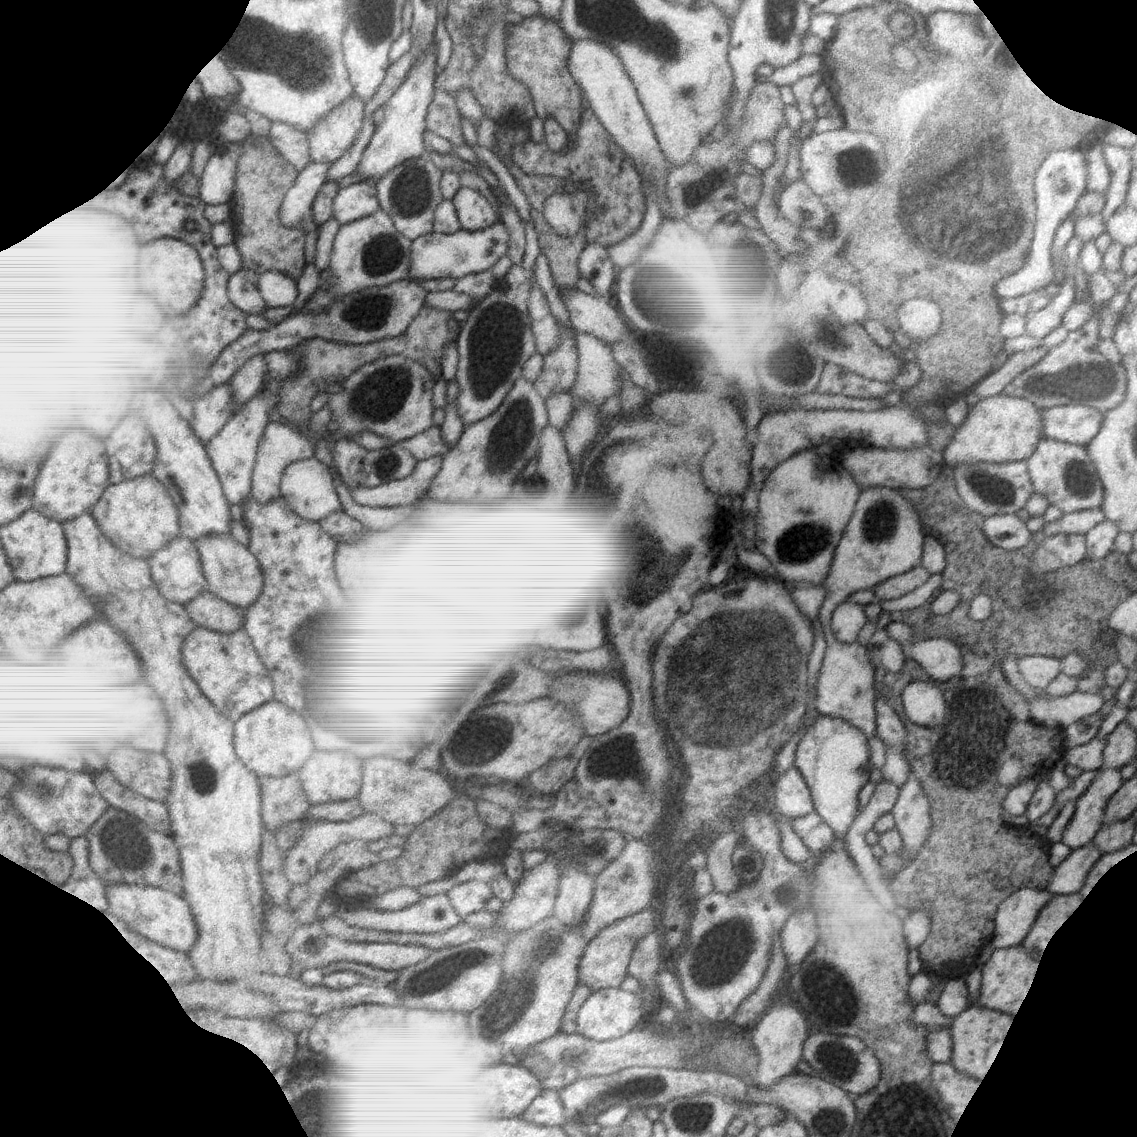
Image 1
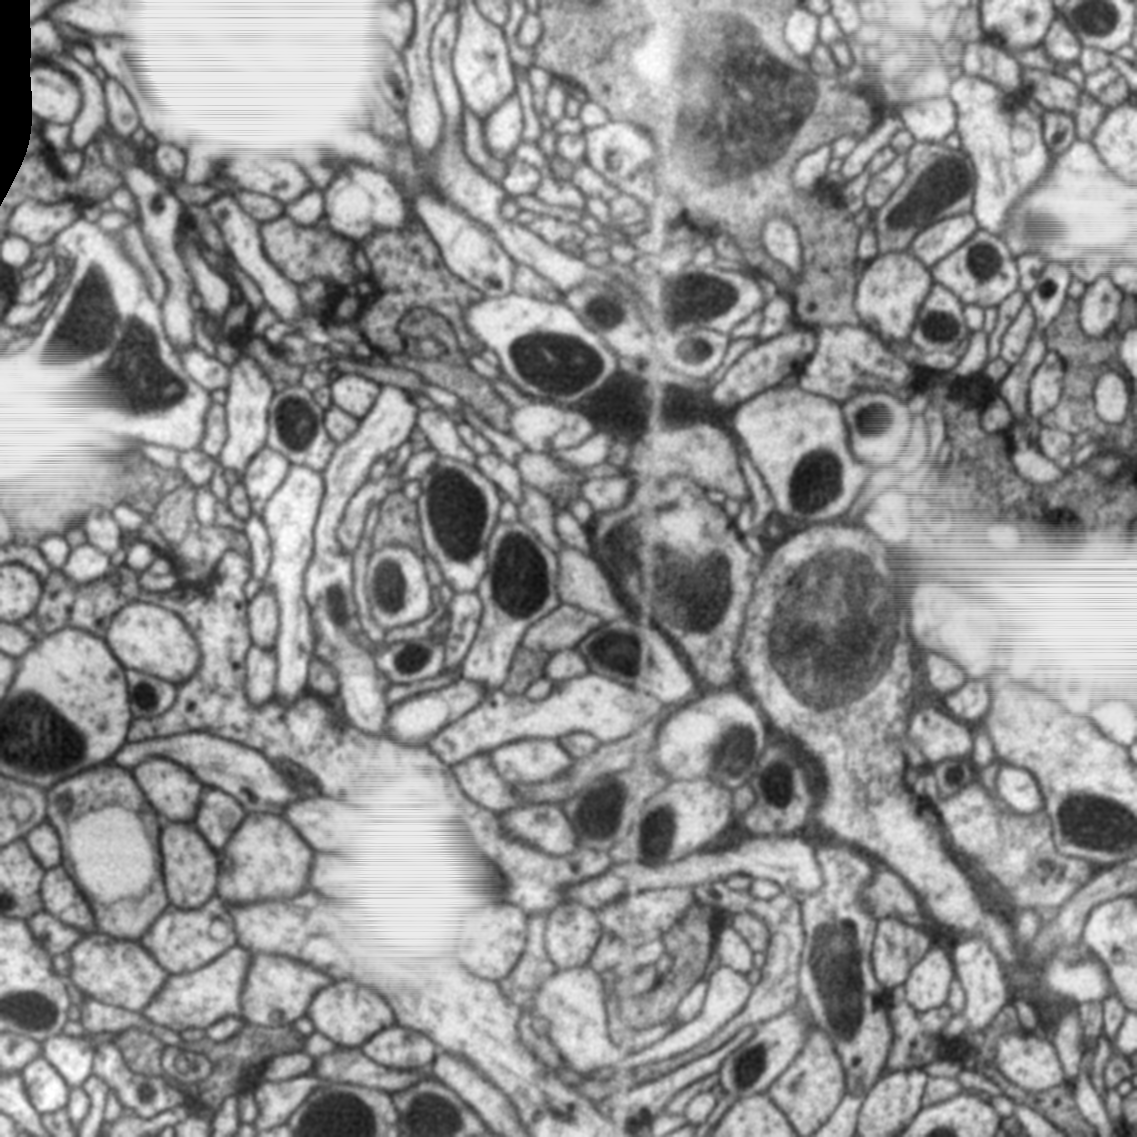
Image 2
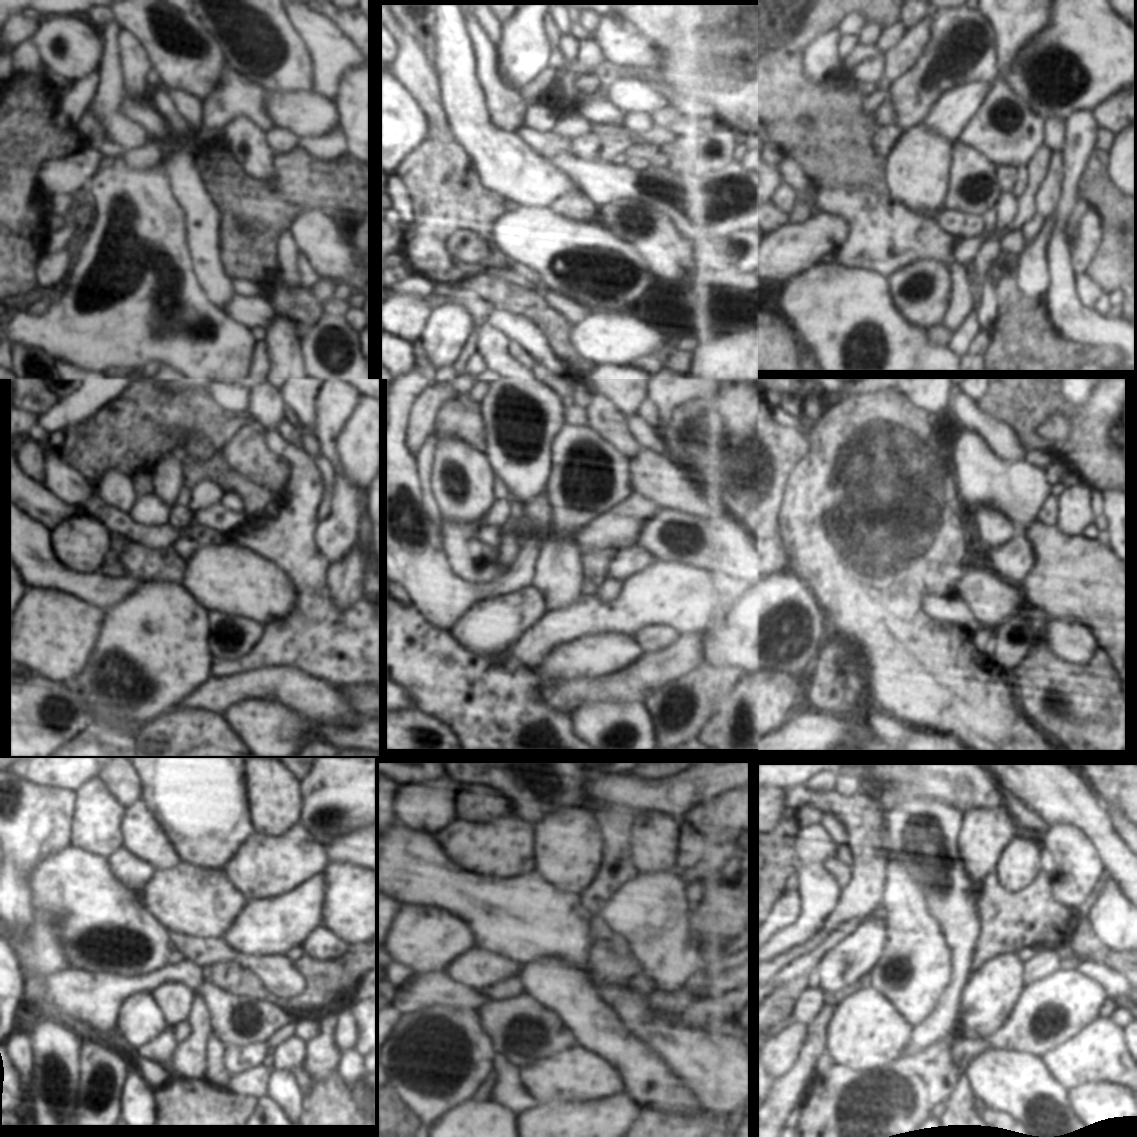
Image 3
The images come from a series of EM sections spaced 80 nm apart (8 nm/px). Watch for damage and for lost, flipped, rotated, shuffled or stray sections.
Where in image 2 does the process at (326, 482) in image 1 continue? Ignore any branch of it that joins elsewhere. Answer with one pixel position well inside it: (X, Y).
(327, 585)

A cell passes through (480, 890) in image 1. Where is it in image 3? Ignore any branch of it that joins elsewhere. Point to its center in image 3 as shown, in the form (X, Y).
(815, 845)

